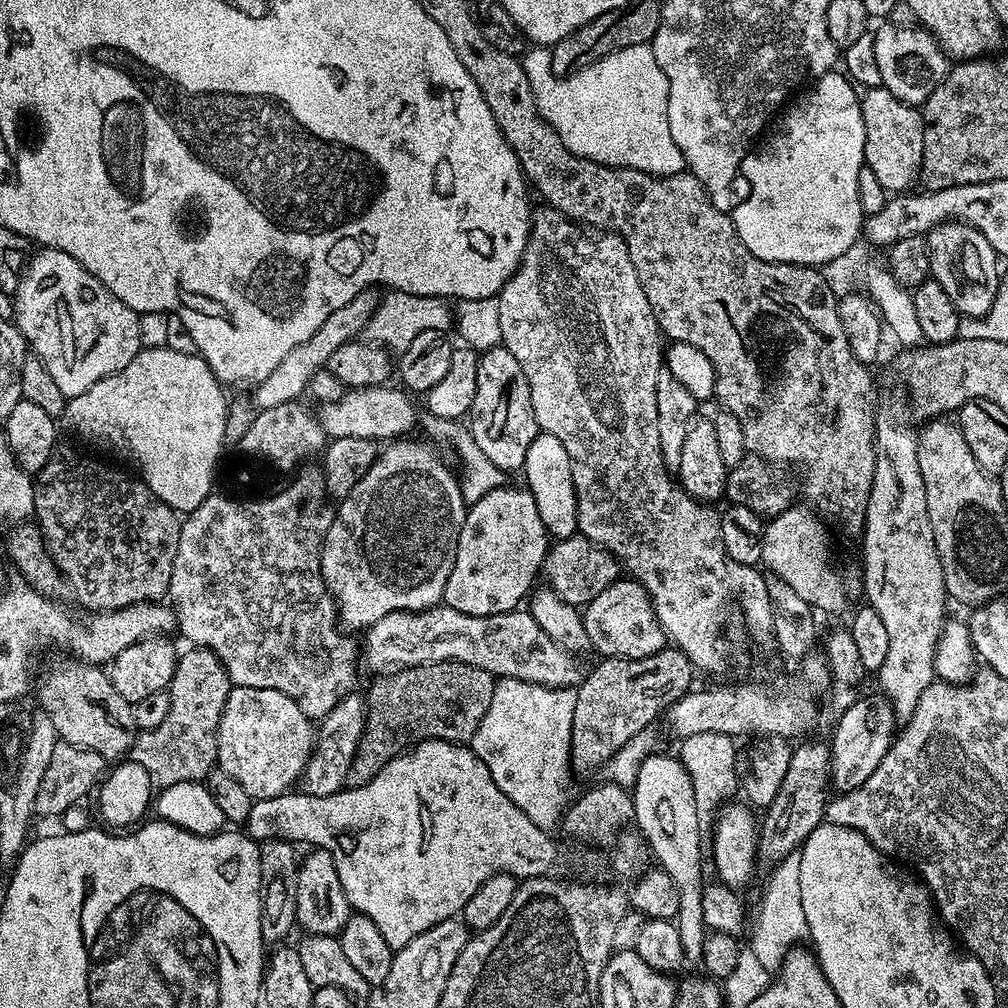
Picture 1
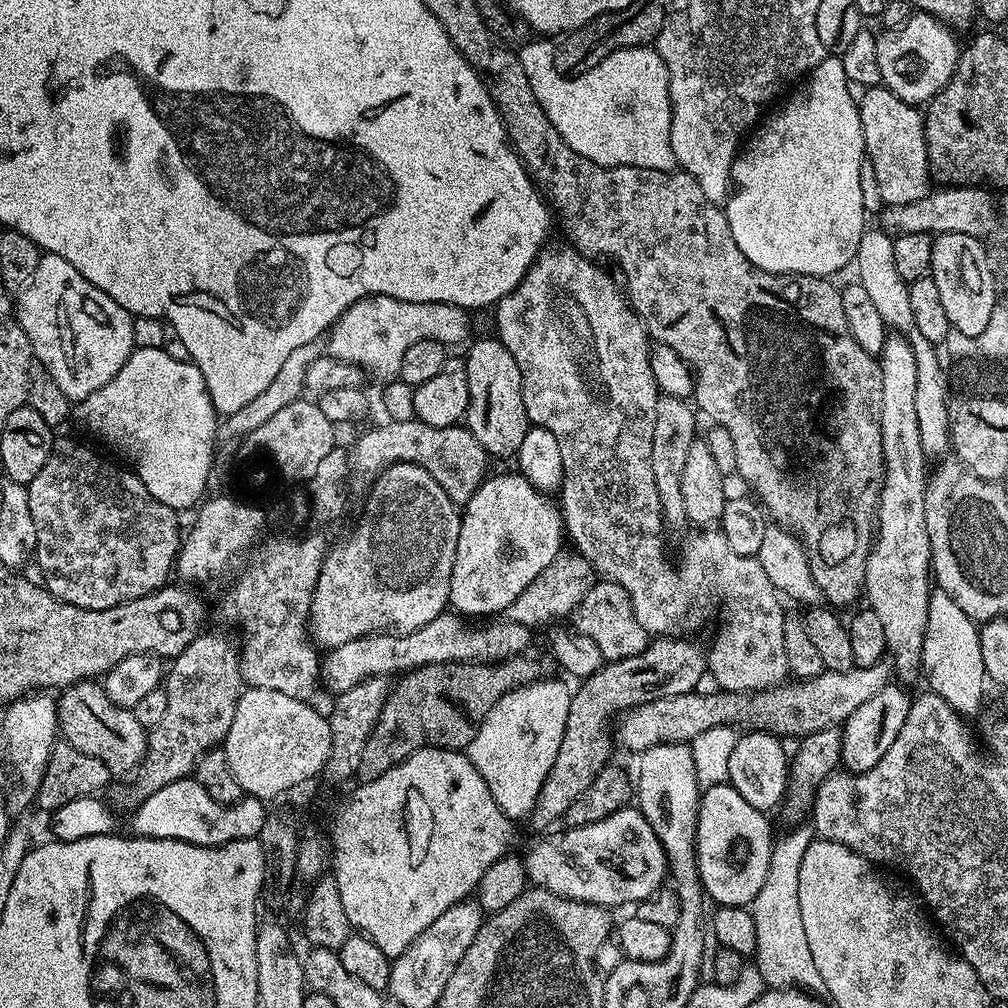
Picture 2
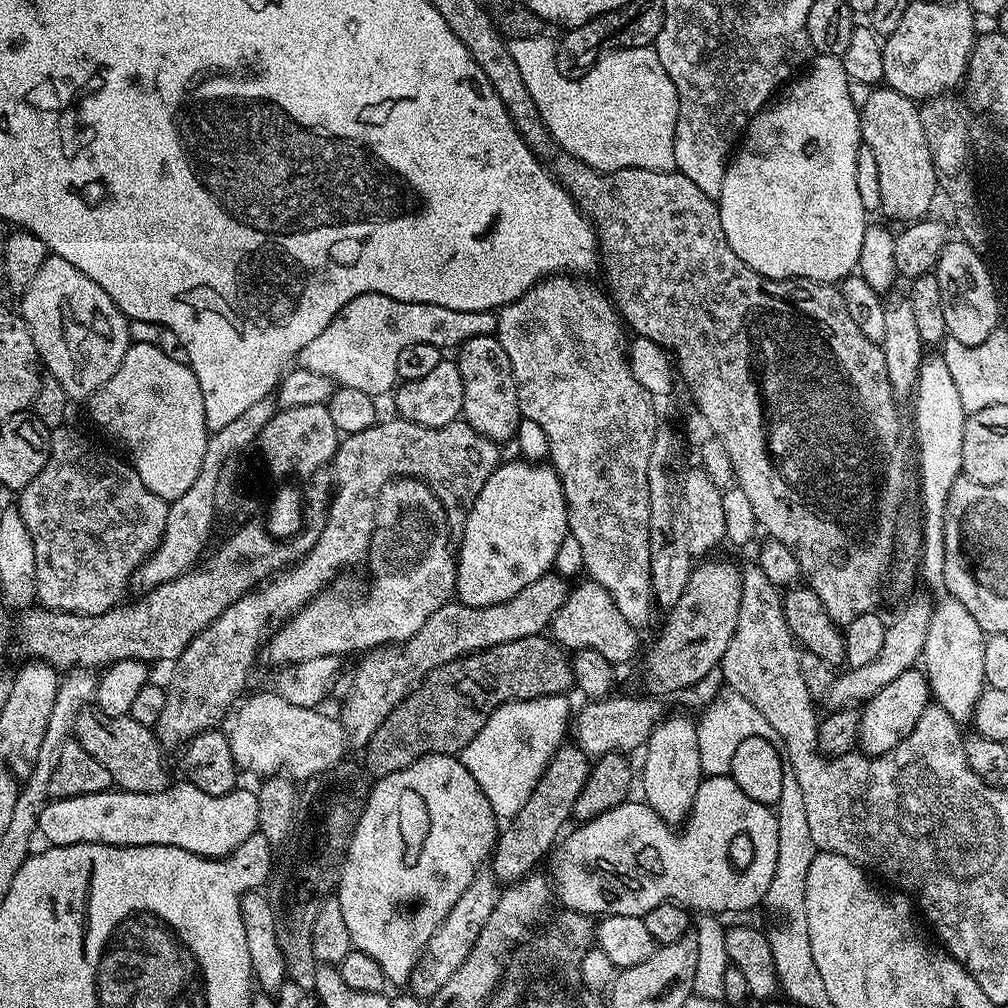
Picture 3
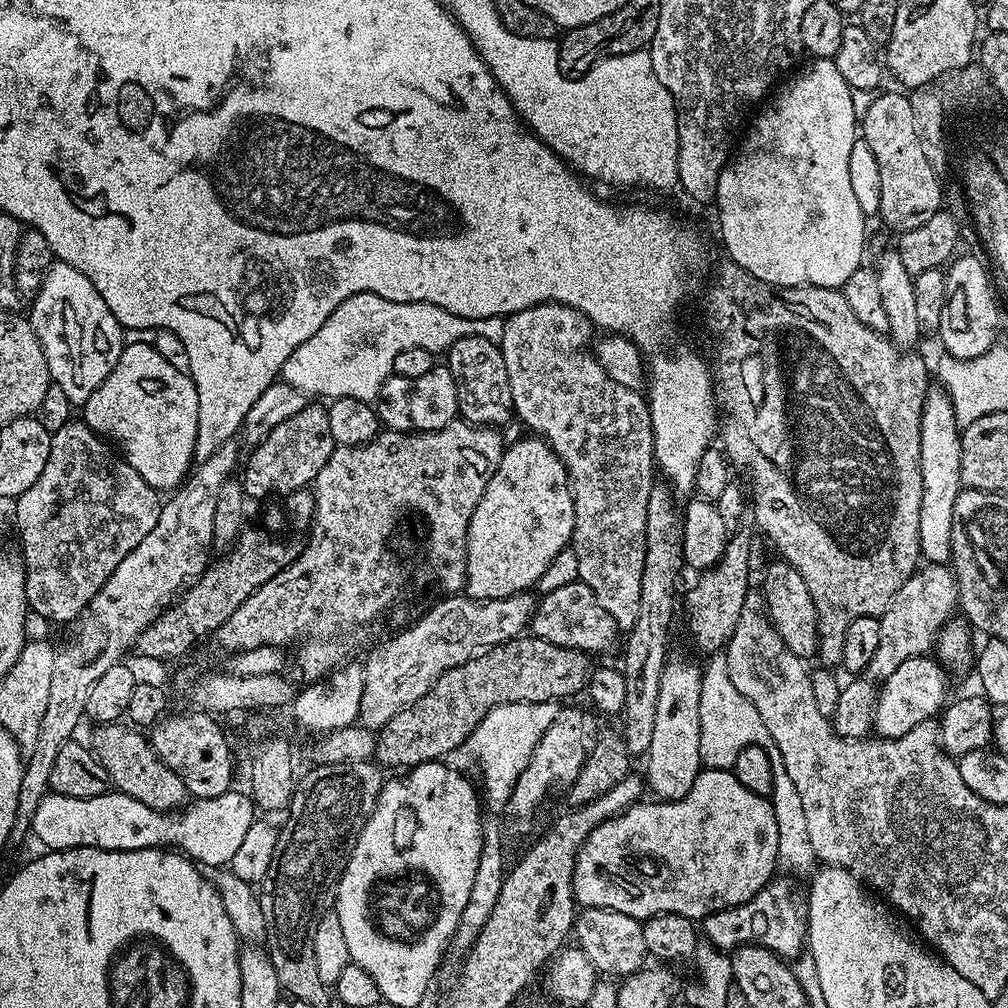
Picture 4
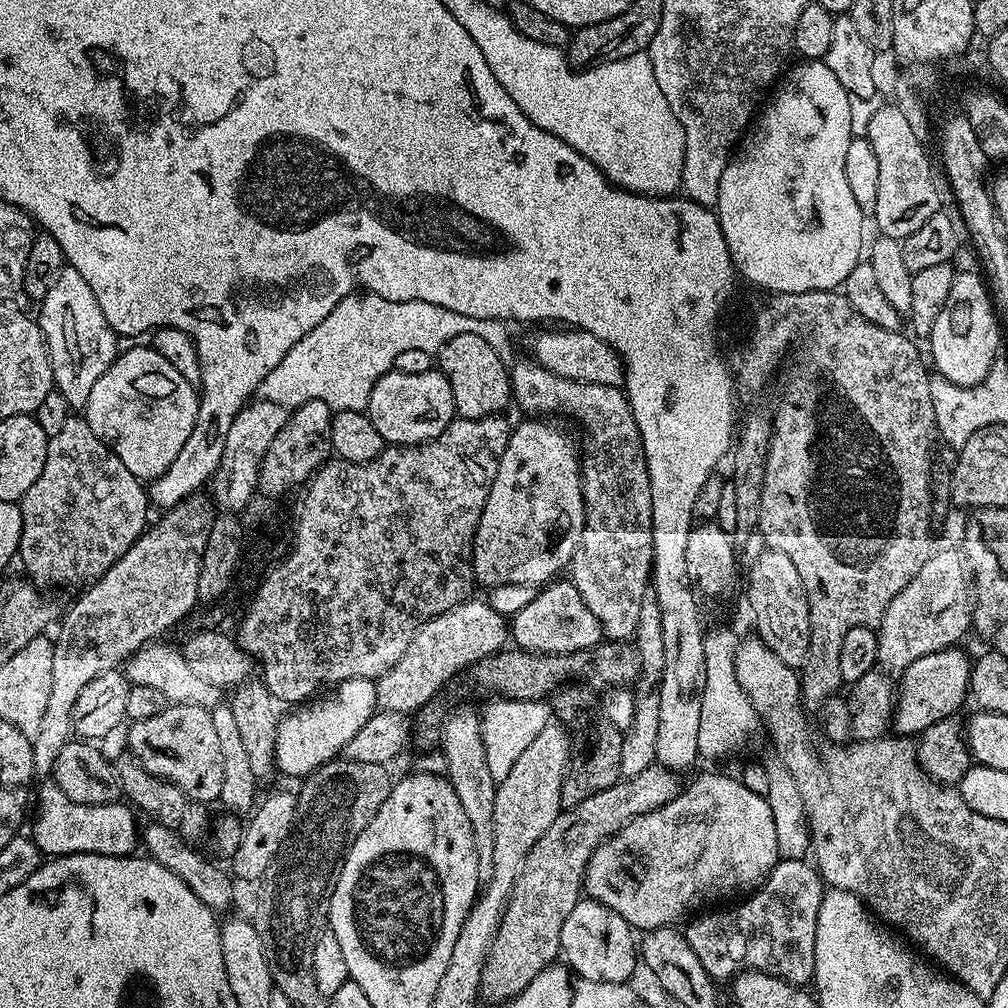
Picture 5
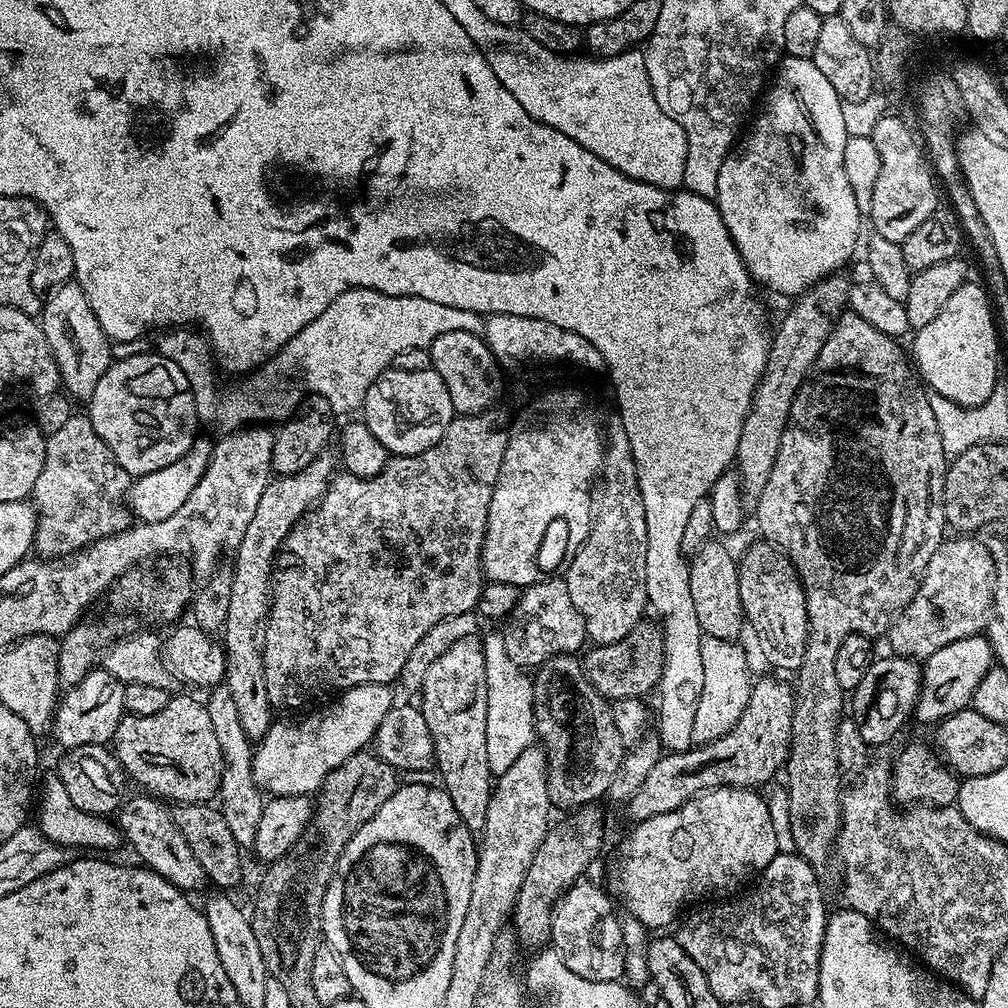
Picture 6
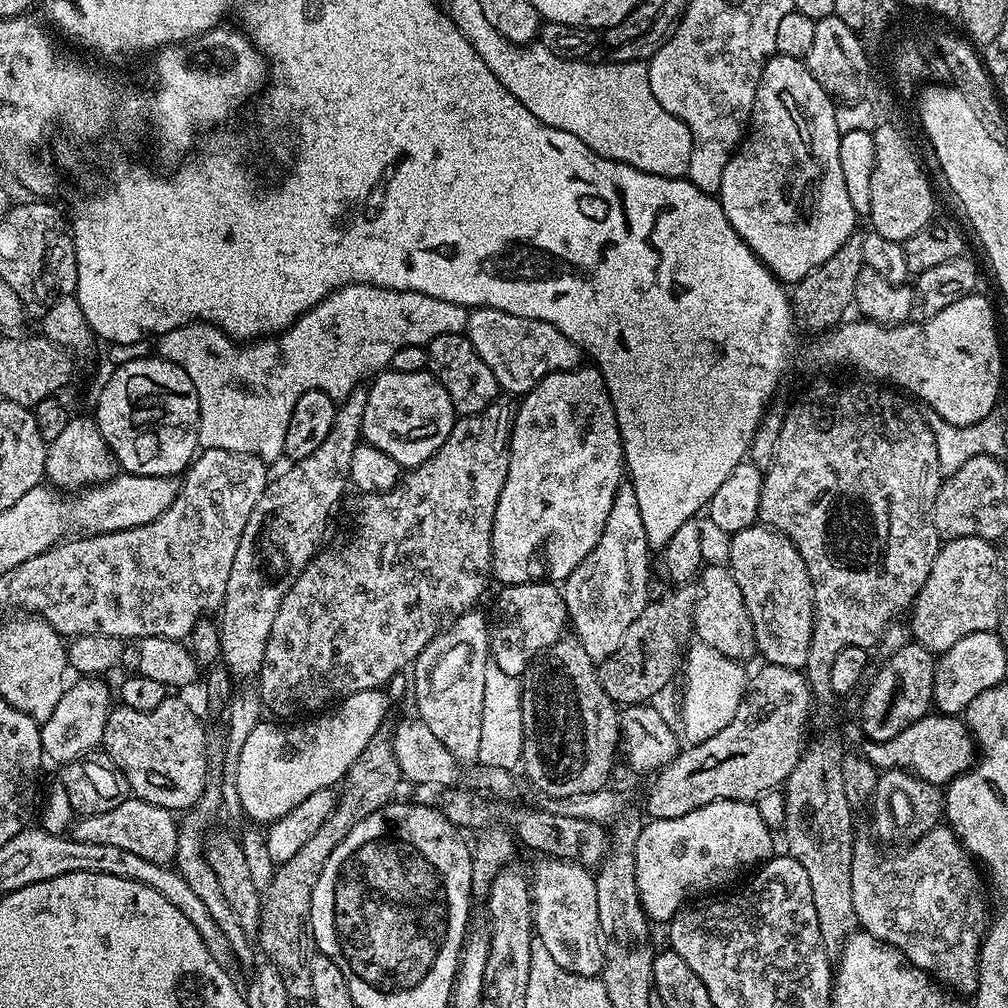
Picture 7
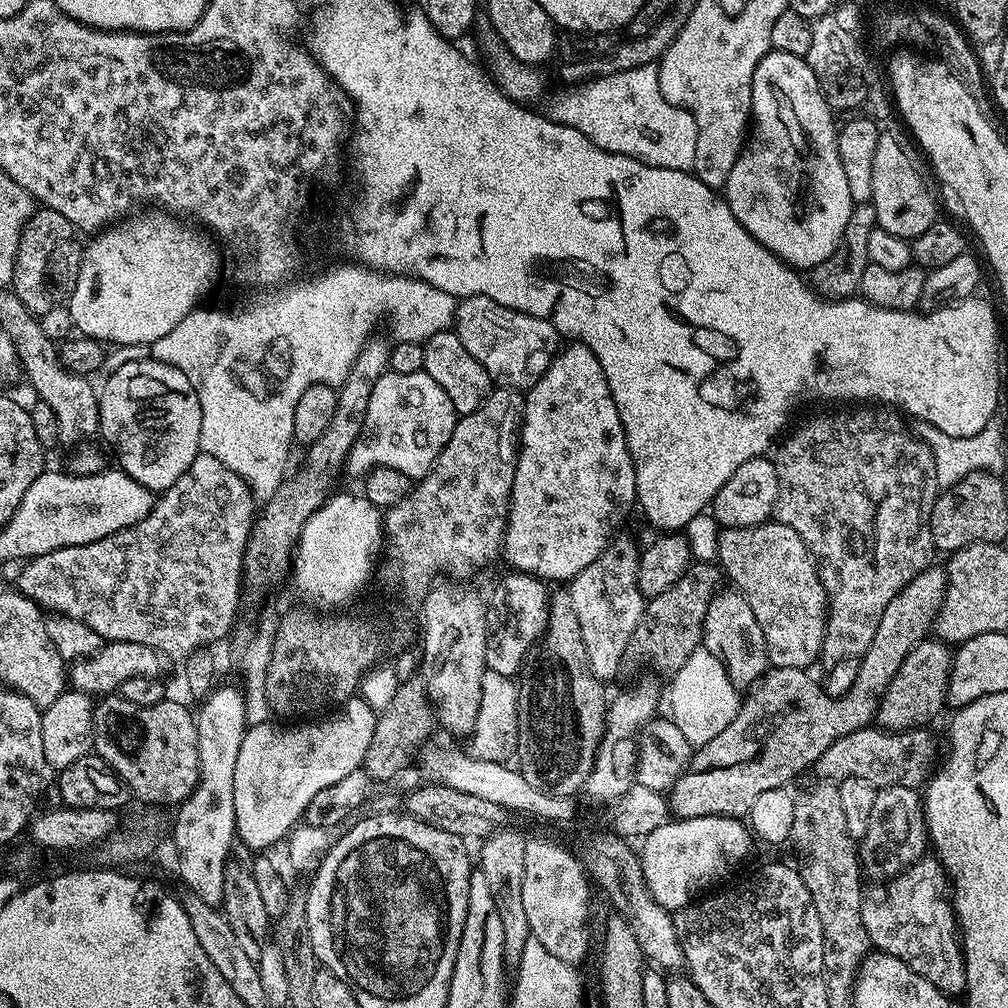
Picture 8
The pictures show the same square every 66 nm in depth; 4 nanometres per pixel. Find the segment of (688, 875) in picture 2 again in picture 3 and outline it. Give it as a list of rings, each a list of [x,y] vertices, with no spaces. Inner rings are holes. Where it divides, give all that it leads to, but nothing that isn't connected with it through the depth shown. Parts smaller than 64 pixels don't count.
[[[665,715],[650,734],[643,749],[644,769],[639,769],[638,780],[644,783],[643,803],[651,806],[667,824],[683,825],[694,806],[702,779],[698,754],[697,721],[688,716]]]

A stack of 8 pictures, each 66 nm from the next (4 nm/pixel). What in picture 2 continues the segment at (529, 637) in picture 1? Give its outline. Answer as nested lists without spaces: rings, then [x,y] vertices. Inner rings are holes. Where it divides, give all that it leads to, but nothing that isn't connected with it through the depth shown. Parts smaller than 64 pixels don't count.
[[[445,610],[441,612],[438,618],[434,618],[430,622],[426,622],[426,626],[422,626],[413,632],[373,632],[371,636],[363,636],[362,638],[354,638],[350,642],[346,642],[342,646],[331,649],[323,657],[322,660],[322,680],[327,689],[339,694],[350,690],[350,686],[358,686],[358,682],[368,680],[372,676],[382,676],[385,678],[395,674],[403,674],[412,671],[413,668],[421,668],[427,664],[447,664],[449,662],[475,662],[478,664],[495,664],[501,660],[508,660],[512,656],[522,656],[529,651],[528,636],[530,629],[521,624],[515,624],[514,621],[507,618],[497,619],[495,622],[484,622],[481,628],[471,628],[467,619],[461,618],[459,615],[453,614],[451,611]]]

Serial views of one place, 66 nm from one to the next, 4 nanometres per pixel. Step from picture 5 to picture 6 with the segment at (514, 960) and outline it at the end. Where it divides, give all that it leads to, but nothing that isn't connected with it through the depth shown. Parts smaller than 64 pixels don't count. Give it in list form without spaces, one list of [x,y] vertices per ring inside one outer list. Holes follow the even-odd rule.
[[[768,676],[765,680],[757,679],[752,685],[752,693],[746,702],[746,710],[742,710],[742,718],[738,721],[733,728],[726,734],[722,734],[722,738],[718,738],[709,744],[696,744],[693,747],[687,748],[684,752],[668,752],[661,755],[658,762],[654,762],[654,770],[650,770],[650,774],[646,774],[642,786],[638,786],[638,790],[634,790],[634,794],[628,797],[626,807],[628,807],[628,816],[632,822],[639,822],[646,818],[654,818],[658,814],[670,814],[670,810],[678,810],[678,806],[682,806],[688,800],[692,800],[695,796],[700,795],[701,792],[708,792],[711,788],[751,788],[753,790],[759,789],[759,784],[764,784],[767,780],[772,780],[776,776],[776,771],[783,769],[788,763],[788,754],[792,747],[792,715],[796,706],[796,693],[793,685],[788,684],[784,680],[775,680],[774,677]],[[585,804],[569,816],[572,817],[565,824],[557,828],[555,825],[544,835],[544,841],[534,854],[534,862],[530,862],[530,870],[526,870],[526,878],[510,914],[516,939],[525,949],[540,950],[549,943],[552,935],[552,909],[556,907],[561,895],[587,873],[584,871],[595,862],[604,844],[604,812],[600,806]]]

